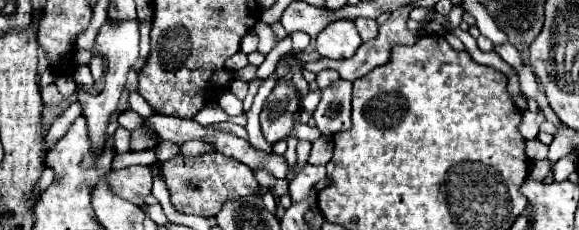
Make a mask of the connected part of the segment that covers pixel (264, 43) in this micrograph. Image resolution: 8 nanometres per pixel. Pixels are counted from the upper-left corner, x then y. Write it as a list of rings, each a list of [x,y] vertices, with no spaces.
[[[257,22],[257,24],[255,24],[255,32],[257,32],[257,36],[259,36],[259,48],[257,48],[257,52],[263,54],[263,56],[267,56],[267,54],[275,48],[275,44],[277,44],[275,32],[273,32],[271,26],[267,26],[265,22]]]

